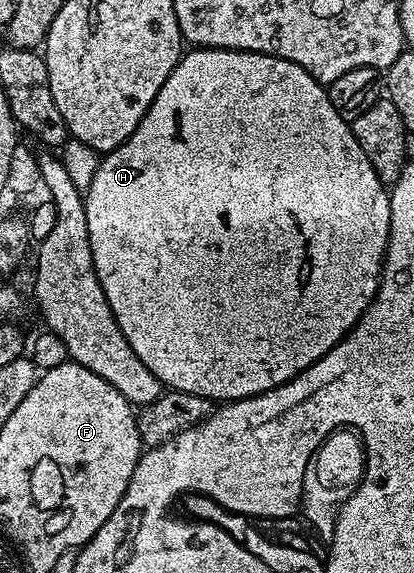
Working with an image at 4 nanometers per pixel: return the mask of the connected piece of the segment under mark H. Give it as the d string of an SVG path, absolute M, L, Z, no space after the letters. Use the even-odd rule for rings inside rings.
M193 48L186 51L178 60L175 70L163 82L159 94L151 102L147 114L135 126L135 130L115 150L104 153L98 162L98 169L91 179L90 188L83 194L85 213L87 214L87 234L91 238L91 258L95 262L95 274L99 278L99 286L103 286L103 294L111 306L111 314L115 314L115 322L119 322L119 330L123 330L123 338L131 342L131 350L139 354L139 362L159 378L159 382L166 388L175 392L186 392L202 396L205 400L214 402L232 402L242 400L255 394L263 394L275 386L285 384L291 378L295 378L307 366L311 366L327 350L331 350L339 341L348 334L359 322L359 318L367 310L369 303L377 296L377 287L381 281L381 268L385 264L385 251L389 241L391 230L391 206L389 205L389 188L375 174L367 154L363 154L363 146L355 142L350 121L344 120L335 110L335 106L329 104L328 95L323 94L323 85L313 79L310 72L305 72L303 66L283 62L277 56L263 56L251 52L240 52L234 48Z

